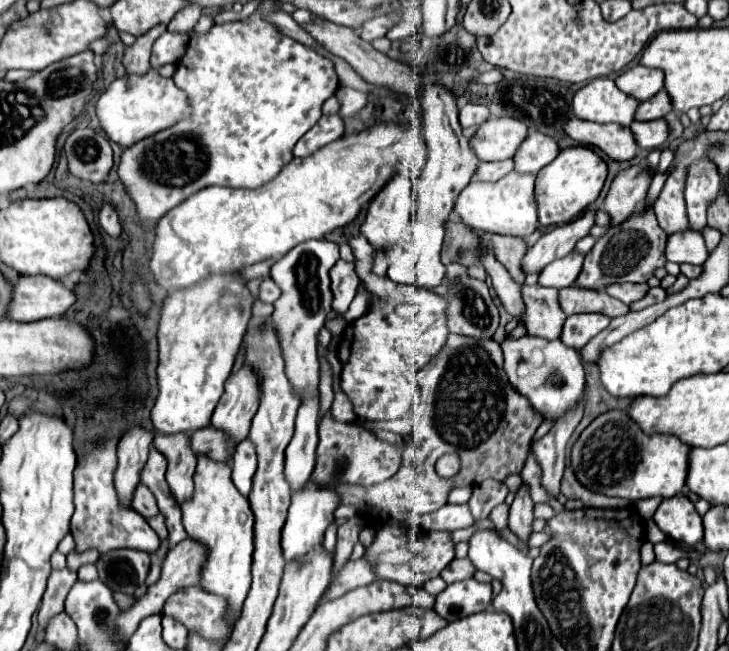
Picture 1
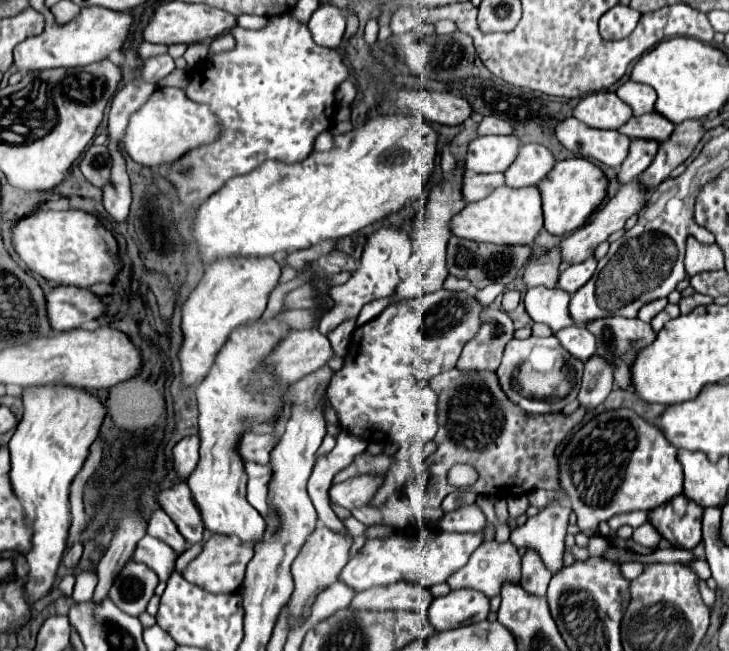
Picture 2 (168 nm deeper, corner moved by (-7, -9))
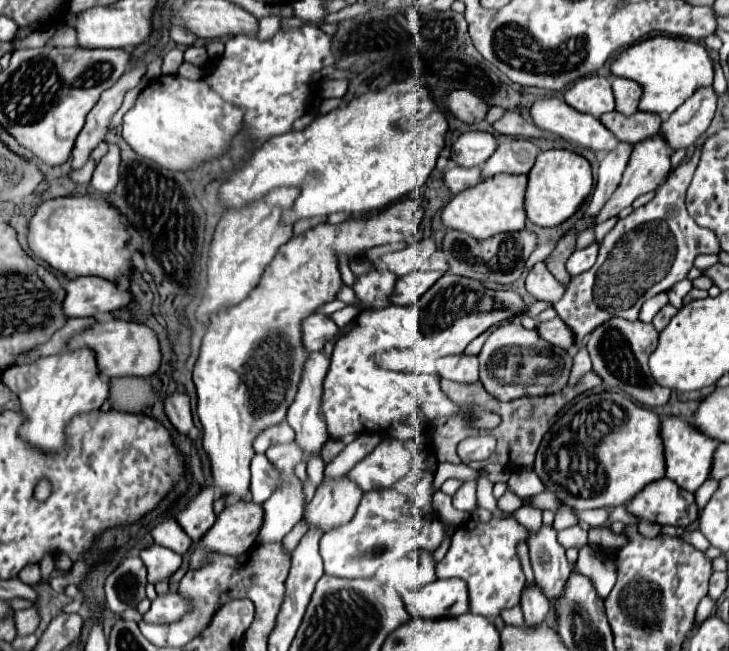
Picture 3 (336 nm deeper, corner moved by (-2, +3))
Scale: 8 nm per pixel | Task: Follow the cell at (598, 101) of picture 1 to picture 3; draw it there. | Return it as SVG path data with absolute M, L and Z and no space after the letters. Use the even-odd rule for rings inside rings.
M596 74L586 76L578 80L572 88L568 88L564 100L578 112L592 114L594 118L600 118L602 114L614 110L614 94L610 88L610 80Z

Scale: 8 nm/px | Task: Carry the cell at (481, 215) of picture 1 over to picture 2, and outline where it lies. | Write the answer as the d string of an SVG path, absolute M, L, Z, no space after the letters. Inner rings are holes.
M501 186L495 192L491 192L487 198L467 204L451 220L451 232L455 236L475 242L493 242L493 244L531 246L541 228L543 228L543 210L541 210L541 194L537 186L527 186L527 188Z

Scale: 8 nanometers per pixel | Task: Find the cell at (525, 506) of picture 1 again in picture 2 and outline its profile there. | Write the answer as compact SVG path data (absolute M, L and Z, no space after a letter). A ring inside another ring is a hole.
M527 548L525 554L521 556L523 588L531 594L545 596L549 580L551 580L551 572L547 572L547 568L543 568L543 560L539 560L537 552L531 552L531 548Z

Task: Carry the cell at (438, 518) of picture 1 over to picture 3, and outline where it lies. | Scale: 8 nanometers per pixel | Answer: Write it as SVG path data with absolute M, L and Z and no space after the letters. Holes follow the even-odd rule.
M476 480L464 482L460 486L460 490L452 496L452 502L454 502L454 508L470 512L474 508L474 504L476 504Z

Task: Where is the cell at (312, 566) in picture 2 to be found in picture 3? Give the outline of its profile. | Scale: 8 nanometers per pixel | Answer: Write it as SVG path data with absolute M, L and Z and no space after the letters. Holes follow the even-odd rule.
M346 474L340 478L324 478L316 490L316 496L306 506L308 526L322 528L324 532L346 524L352 520L360 500L362 490Z

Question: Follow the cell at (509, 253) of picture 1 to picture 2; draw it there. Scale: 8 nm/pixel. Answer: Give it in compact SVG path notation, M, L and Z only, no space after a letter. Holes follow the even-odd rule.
M551 248L545 254L531 256L527 260L527 264L523 266L521 280L523 280L523 284L527 288L533 288L533 286L557 286L559 264L561 264L559 248Z

